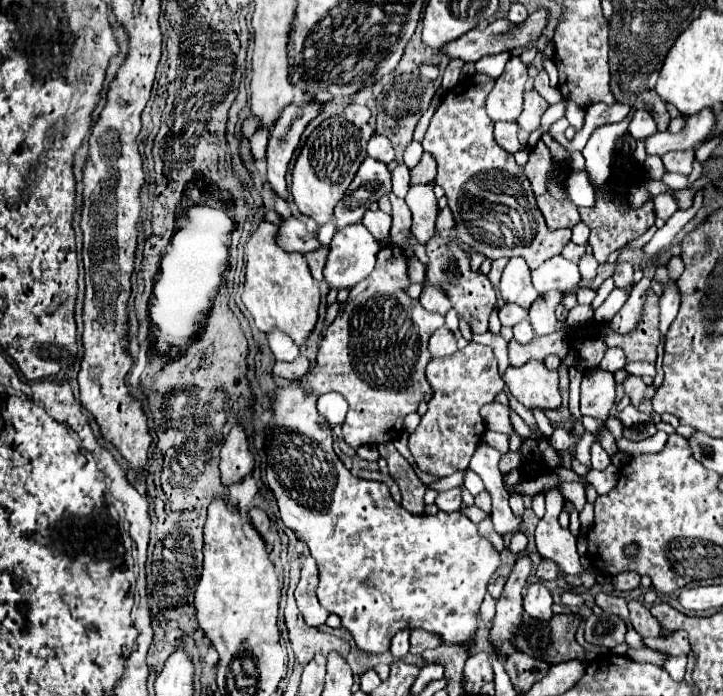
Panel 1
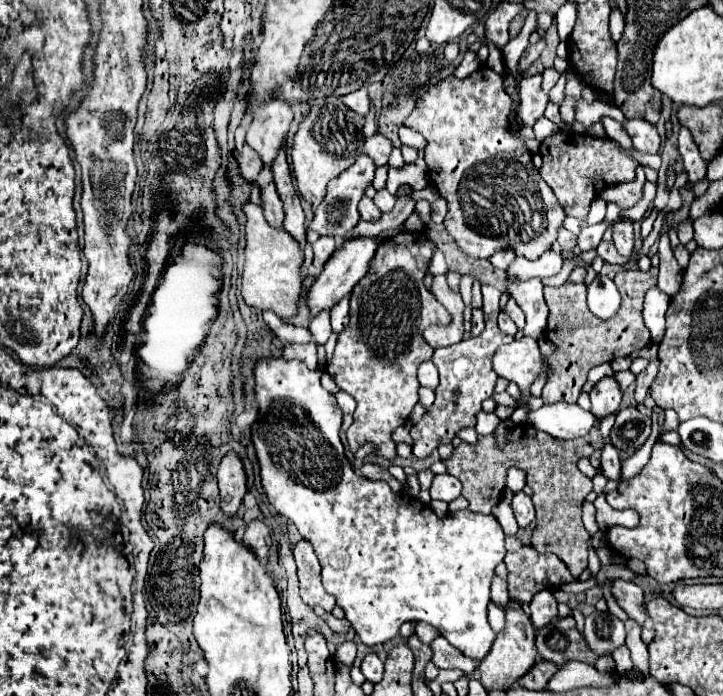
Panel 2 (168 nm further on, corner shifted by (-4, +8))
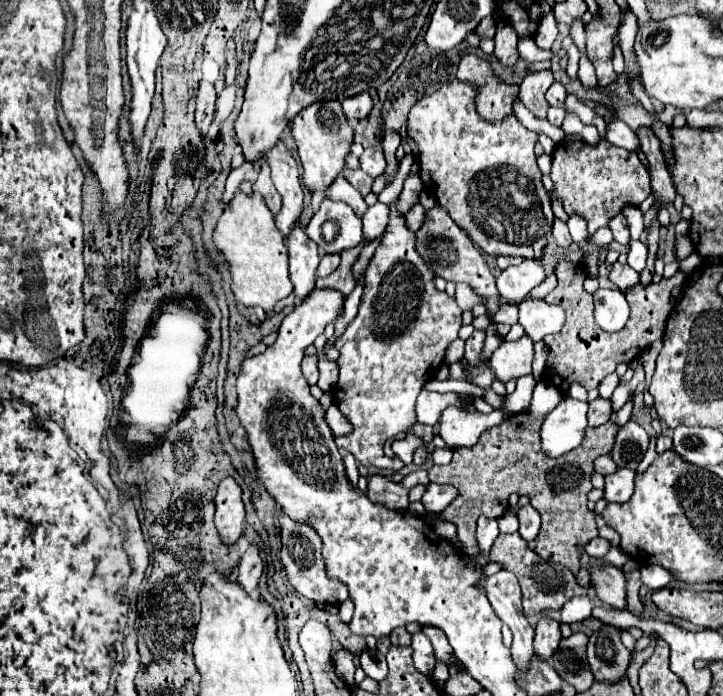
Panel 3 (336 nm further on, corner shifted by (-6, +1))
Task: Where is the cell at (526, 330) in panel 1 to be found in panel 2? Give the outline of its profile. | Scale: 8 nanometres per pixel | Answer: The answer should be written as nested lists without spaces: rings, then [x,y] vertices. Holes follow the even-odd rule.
[[[513,299],[507,301],[507,305],[503,307],[503,313],[507,313],[507,315],[515,321],[515,325],[517,325],[519,329],[523,329],[523,325],[525,325],[525,315],[523,315],[523,311],[517,307],[517,303],[515,303]]]

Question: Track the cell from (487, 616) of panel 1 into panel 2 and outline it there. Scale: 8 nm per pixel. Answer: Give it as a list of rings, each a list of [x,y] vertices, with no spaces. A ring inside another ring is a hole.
[[[495,603],[489,605],[489,623],[495,633],[503,631],[503,627],[505,627],[505,611],[501,611]]]

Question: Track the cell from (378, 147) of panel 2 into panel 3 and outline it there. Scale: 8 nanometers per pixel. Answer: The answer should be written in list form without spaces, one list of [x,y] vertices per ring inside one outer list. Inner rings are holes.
[[[377,146],[365,148],[365,152],[363,152],[363,156],[361,156],[361,170],[365,170],[369,176],[377,178],[377,176],[385,170],[383,150],[377,148]]]

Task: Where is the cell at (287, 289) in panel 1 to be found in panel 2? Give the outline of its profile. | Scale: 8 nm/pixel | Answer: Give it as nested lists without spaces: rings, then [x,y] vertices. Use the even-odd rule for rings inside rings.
[[[245,203],[243,207],[247,221],[245,221],[245,265],[243,265],[243,283],[241,295],[247,305],[257,309],[273,309],[279,317],[293,317],[297,313],[297,301],[301,297],[301,277],[299,267],[303,263],[303,251],[297,247],[297,241],[285,229],[275,229],[267,223],[263,211],[255,203]]]

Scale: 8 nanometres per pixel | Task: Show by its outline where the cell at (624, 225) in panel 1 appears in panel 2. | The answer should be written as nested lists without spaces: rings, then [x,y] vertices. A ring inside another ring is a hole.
[[[601,241],[599,247],[597,247],[597,255],[603,257],[607,263],[615,263],[615,265],[625,265],[625,263],[629,263],[629,257],[621,257],[621,255],[617,253],[617,249],[613,247],[613,243]]]

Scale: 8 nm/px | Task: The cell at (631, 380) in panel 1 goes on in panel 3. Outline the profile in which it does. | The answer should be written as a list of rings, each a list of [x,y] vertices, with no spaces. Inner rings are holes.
[[[651,436],[651,444],[649,444],[649,450],[647,450],[647,454],[643,456],[643,460],[641,460],[641,464],[639,464],[637,472],[645,472],[645,470],[651,466],[651,462],[657,458],[657,452],[655,452],[655,442],[657,442],[657,438],[655,438],[655,436]]]

